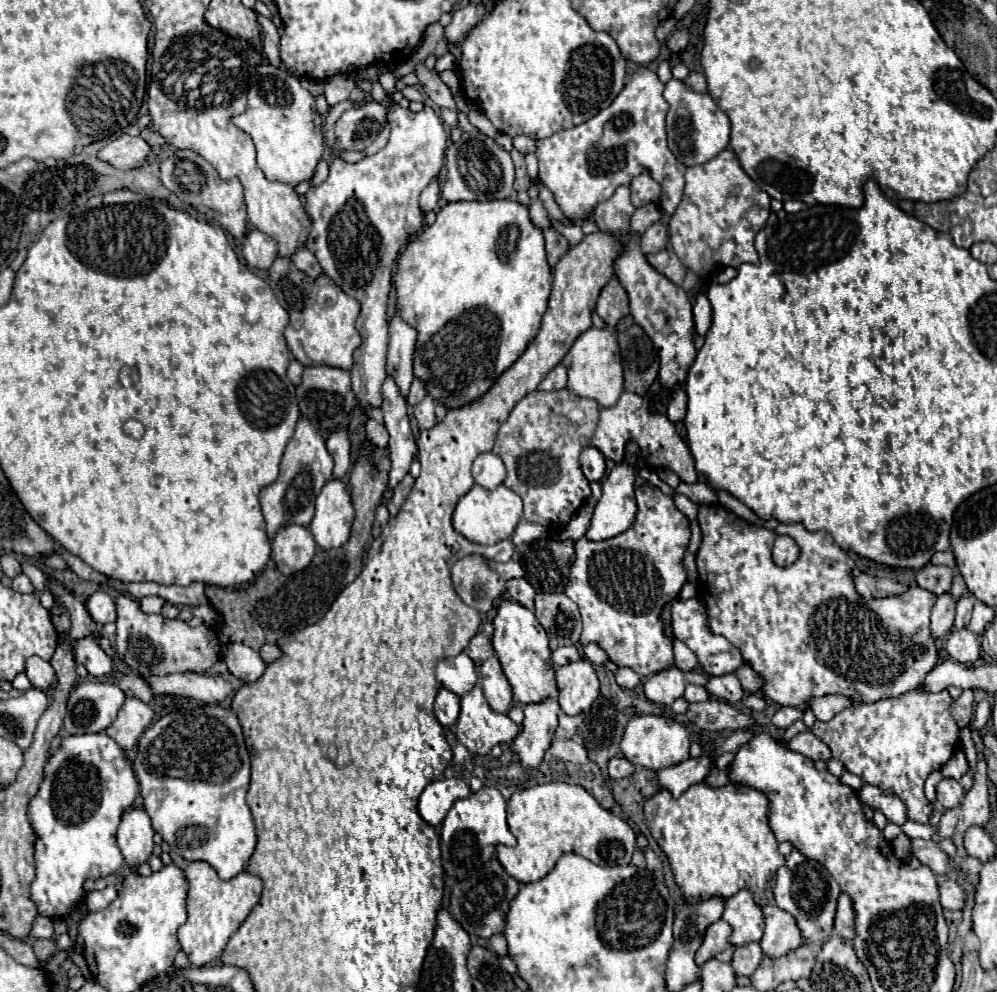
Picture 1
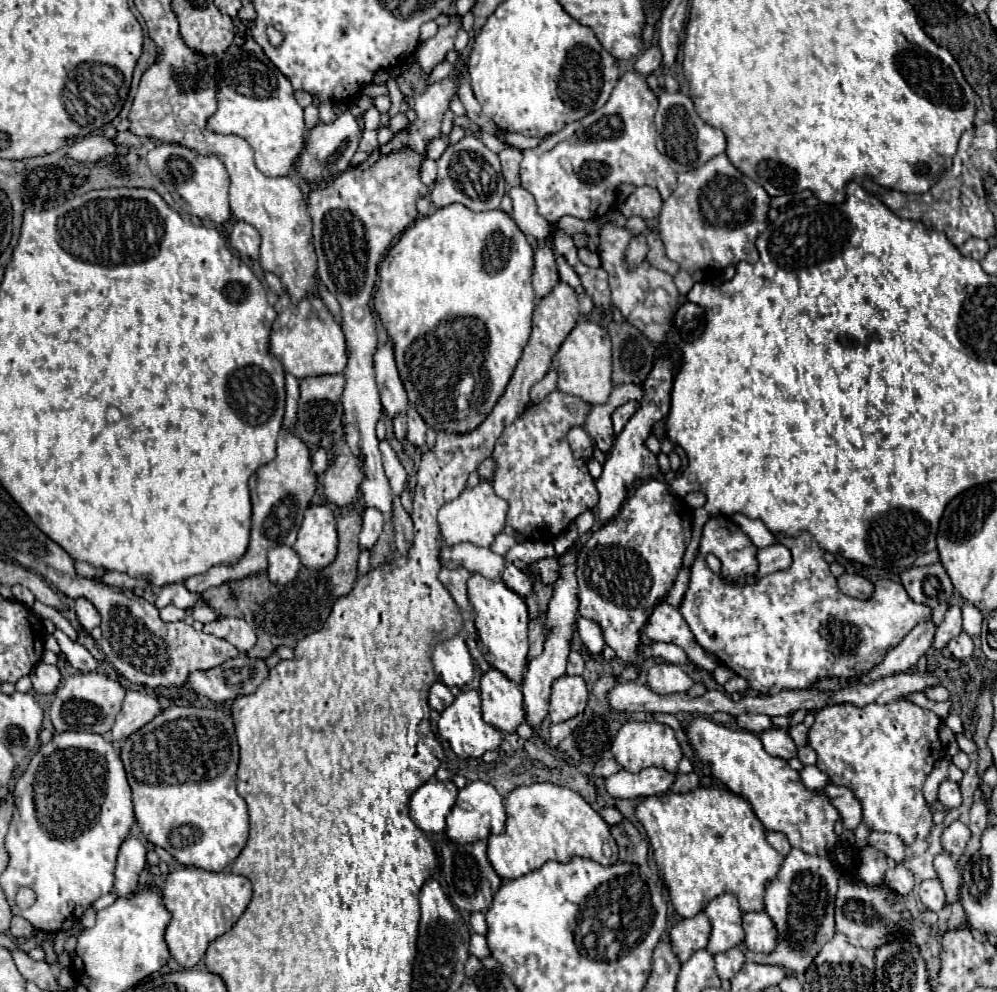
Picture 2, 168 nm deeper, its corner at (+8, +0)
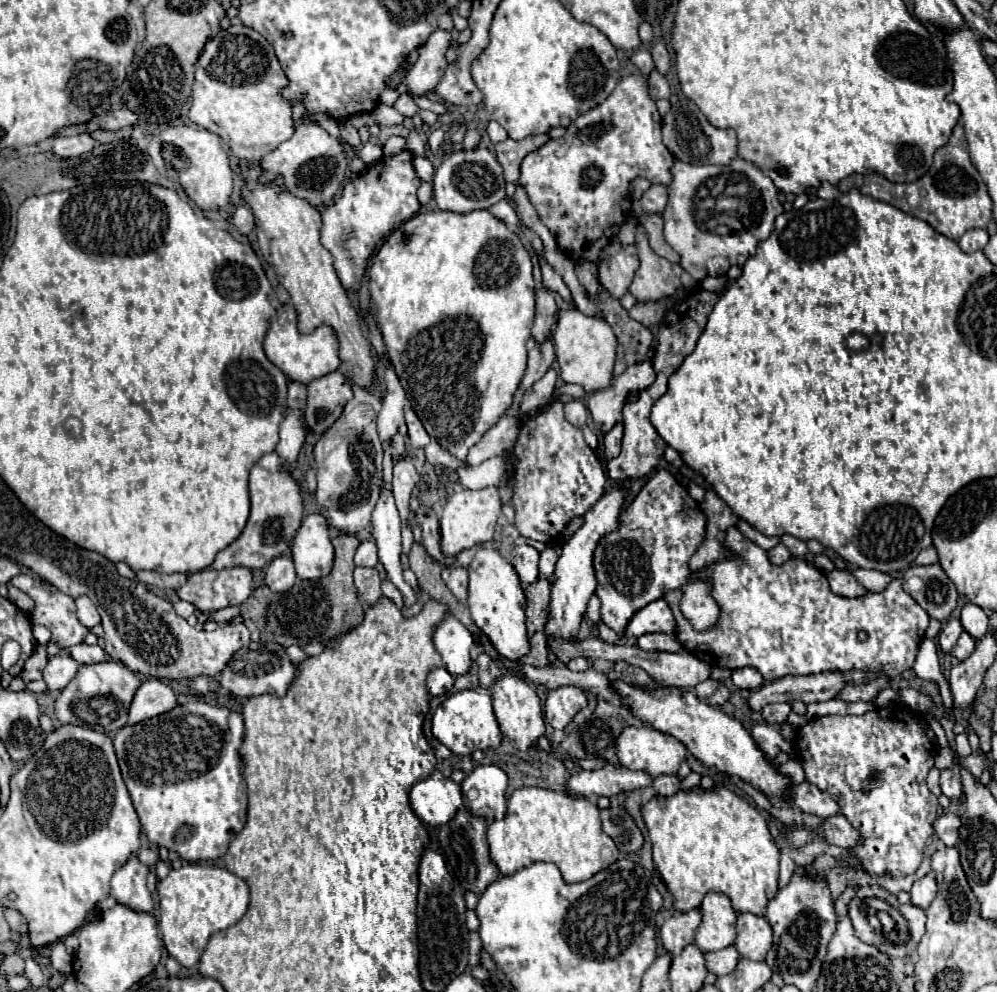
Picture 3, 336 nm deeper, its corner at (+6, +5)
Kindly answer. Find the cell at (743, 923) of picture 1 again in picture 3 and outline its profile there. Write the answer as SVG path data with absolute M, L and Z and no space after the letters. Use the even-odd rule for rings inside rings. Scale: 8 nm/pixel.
M709 892L701 906L701 924L695 932L695 946L701 952L715 952L735 942L735 920L737 914L725 894Z

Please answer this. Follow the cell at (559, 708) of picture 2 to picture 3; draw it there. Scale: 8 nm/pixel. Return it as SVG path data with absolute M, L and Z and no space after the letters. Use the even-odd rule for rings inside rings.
M561 686L551 690L545 700L545 718L555 730L563 730L573 716L587 706L587 698L583 690L575 686Z

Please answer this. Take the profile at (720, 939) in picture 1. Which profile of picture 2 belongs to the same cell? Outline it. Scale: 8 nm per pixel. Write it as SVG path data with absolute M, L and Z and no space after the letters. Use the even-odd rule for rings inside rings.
M701 911L699 915L695 915L691 919L679 921L671 929L669 939L673 943L673 951L675 951L677 959L681 963L685 963L695 951L705 949L705 945L709 941L709 917L705 917L705 913Z

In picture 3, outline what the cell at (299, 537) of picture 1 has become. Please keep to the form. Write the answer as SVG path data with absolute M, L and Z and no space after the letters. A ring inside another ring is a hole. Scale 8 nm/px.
M279 556L275 558L267 572L265 572L265 584L271 588L271 592L287 592L291 590L291 586L295 584L295 564L291 560L291 556Z

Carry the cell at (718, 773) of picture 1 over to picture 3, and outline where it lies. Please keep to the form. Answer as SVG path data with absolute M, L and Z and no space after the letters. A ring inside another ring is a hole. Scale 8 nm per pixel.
M657 776L657 778L653 778L651 786L661 796L673 796L679 790L679 784L681 784L681 780L677 776Z

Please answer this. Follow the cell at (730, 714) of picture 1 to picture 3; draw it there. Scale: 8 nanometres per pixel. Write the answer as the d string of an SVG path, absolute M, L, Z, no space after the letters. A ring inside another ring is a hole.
M783 702L783 704L769 704L767 708L763 708L761 714L769 724L783 724L789 712L791 712L791 702Z

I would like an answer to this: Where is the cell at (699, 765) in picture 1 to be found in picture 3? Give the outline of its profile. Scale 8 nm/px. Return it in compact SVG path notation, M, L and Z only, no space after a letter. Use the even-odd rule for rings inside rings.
M605 764L599 770L575 772L567 780L569 796L615 796L635 788L651 786L651 776L647 772L633 772L623 766Z

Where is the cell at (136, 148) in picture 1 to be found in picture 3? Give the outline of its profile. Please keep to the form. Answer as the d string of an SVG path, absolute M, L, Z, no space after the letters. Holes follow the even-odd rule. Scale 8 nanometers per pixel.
M79 134L79 136L69 136L69 138L57 138L53 142L53 152L59 158L75 158L81 156L83 152L89 152L97 142L89 134Z

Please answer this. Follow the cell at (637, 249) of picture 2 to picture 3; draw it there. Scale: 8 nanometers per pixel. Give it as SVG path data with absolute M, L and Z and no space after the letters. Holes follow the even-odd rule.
M611 242L601 252L599 282L611 298L619 300L621 296L627 294L637 268L639 268L637 248L635 246L619 246L617 242Z

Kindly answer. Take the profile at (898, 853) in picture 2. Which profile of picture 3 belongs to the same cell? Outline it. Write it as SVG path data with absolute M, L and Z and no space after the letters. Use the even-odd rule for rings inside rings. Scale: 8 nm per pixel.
M835 814L835 816L829 816L827 820L823 820L821 836L827 844L841 846L841 848L851 848L851 846L861 842L861 836L847 822L847 818L843 814Z

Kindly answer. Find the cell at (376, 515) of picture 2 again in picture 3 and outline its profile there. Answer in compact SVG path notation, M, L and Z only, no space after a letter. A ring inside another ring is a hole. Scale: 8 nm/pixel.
M369 538L359 544L357 554L355 554L355 566L375 568L375 564L377 564L377 546L375 546L375 540Z

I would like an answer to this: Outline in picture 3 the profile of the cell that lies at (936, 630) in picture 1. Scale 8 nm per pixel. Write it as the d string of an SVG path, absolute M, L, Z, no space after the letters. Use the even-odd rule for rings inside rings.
M829 672L829 674L813 674L813 676L785 676L775 682L763 684L759 690L751 692L747 706L753 712L761 712L765 704L773 702L789 702L789 700L803 700L803 702L821 702L831 700L841 692L845 682L863 682L867 680L867 672Z

